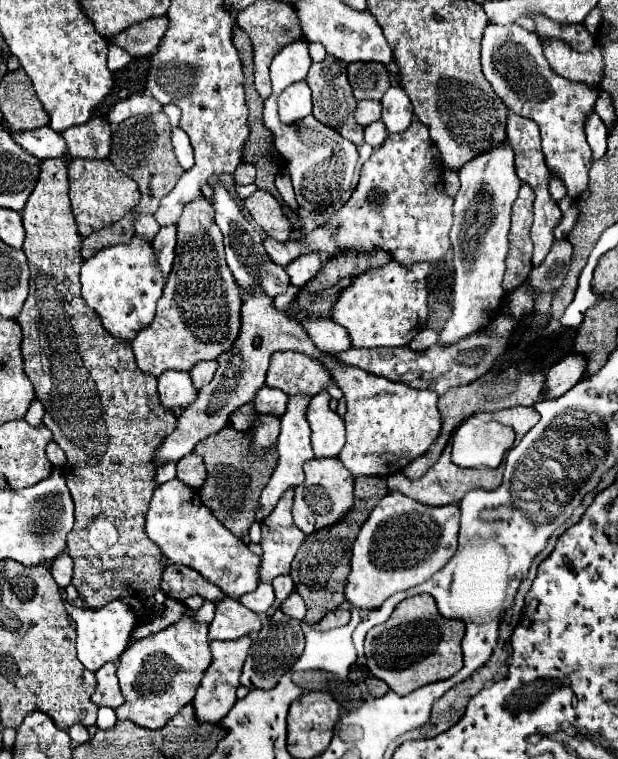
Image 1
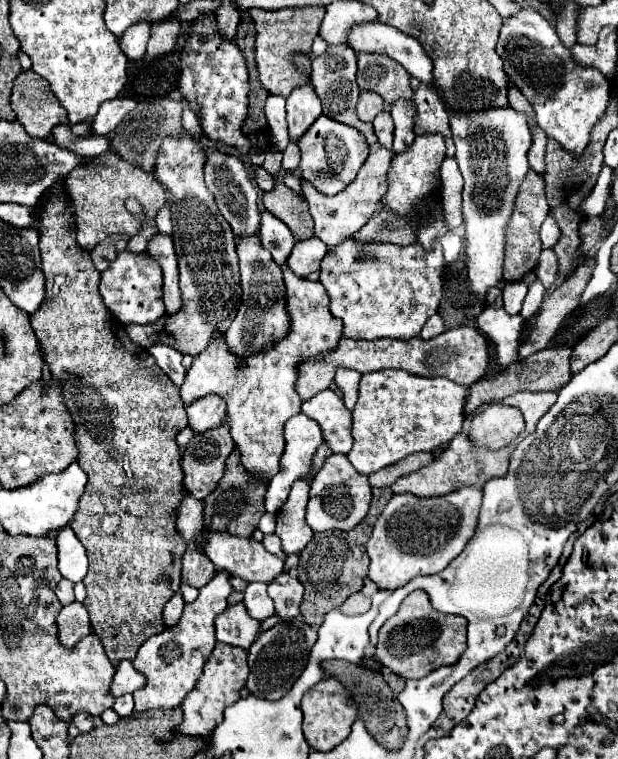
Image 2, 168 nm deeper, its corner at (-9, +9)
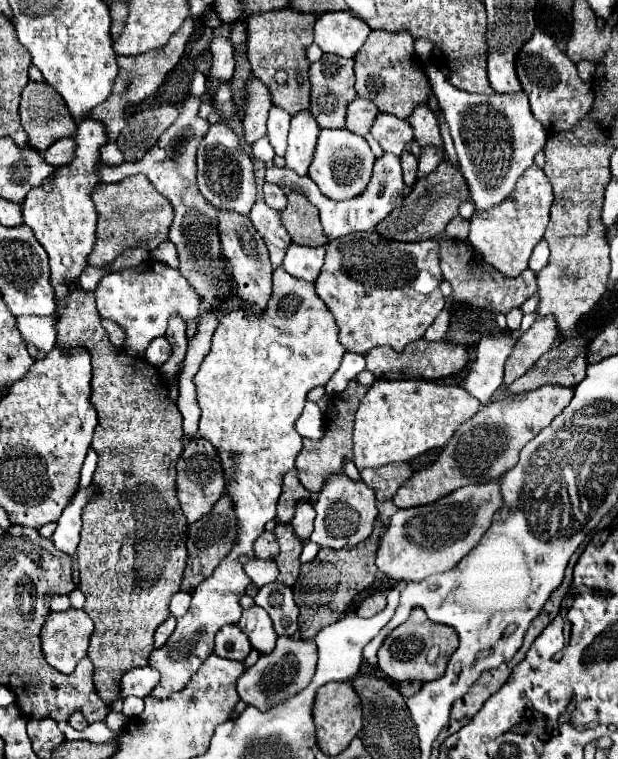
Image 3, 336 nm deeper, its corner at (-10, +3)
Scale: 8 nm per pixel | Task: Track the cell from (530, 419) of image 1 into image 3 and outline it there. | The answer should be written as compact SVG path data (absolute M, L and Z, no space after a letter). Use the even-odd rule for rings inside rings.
M542 385L540 389L534 389L530 393L508 395L484 405L482 411L478 411L474 417L458 427L434 465L416 471L414 477L398 489L398 493L394 495L394 505L398 509L420 507L434 503L464 485L500 479L508 469L518 463L524 445L564 411L564 407L572 401L572 393L572 387Z

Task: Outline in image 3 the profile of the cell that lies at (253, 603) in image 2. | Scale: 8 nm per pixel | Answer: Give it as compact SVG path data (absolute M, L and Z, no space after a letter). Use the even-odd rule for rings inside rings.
M258 605L246 609L242 613L242 619L238 623L238 627L248 635L250 639L250 645L266 655L274 649L274 643L276 643L276 633L274 633L274 627L272 627L272 621L268 617L268 613L264 613L264 609L260 609Z

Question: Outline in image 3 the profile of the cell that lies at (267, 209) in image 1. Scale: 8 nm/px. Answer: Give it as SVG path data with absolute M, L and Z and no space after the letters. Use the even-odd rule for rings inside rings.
M290 193L288 207L280 215L282 215L284 227L292 237L292 243L308 245L308 247L320 247L328 243L328 237L324 237L316 207L304 195Z

